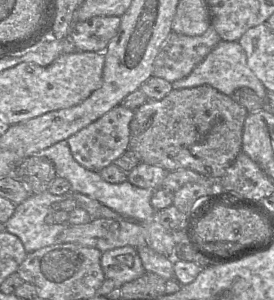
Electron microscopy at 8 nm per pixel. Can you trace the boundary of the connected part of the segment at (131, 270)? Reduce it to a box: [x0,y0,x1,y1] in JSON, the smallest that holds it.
[101,246,145,284]

